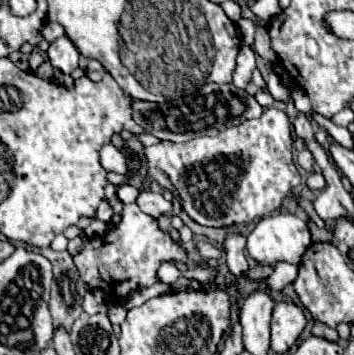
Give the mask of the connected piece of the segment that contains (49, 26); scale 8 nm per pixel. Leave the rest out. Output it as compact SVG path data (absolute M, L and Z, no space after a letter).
M46 21L44 29L42 29L42 37L44 37L46 41L54 41L54 39L58 39L58 37L62 37L62 35L64 35L64 27L62 27L60 23Z

